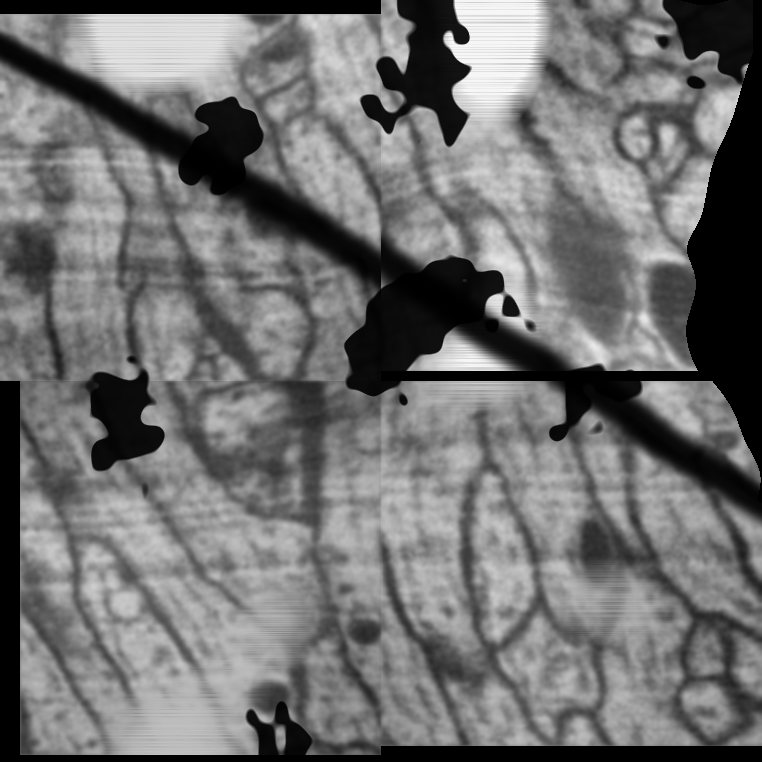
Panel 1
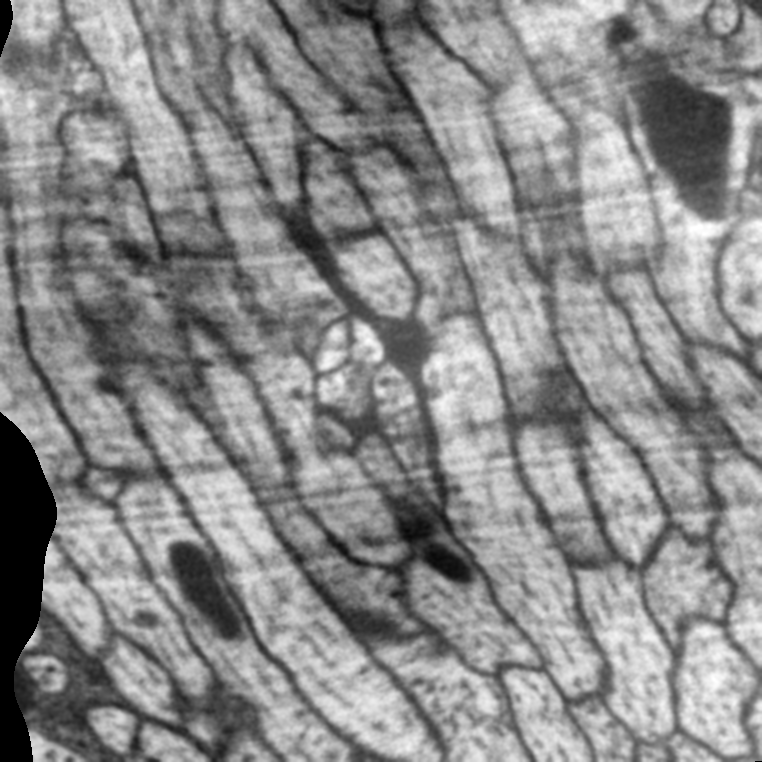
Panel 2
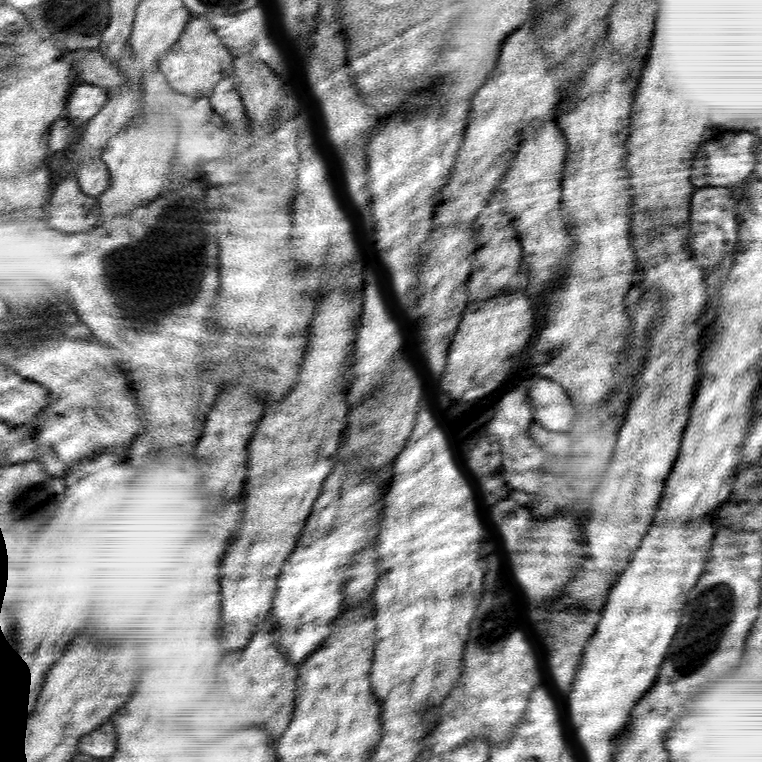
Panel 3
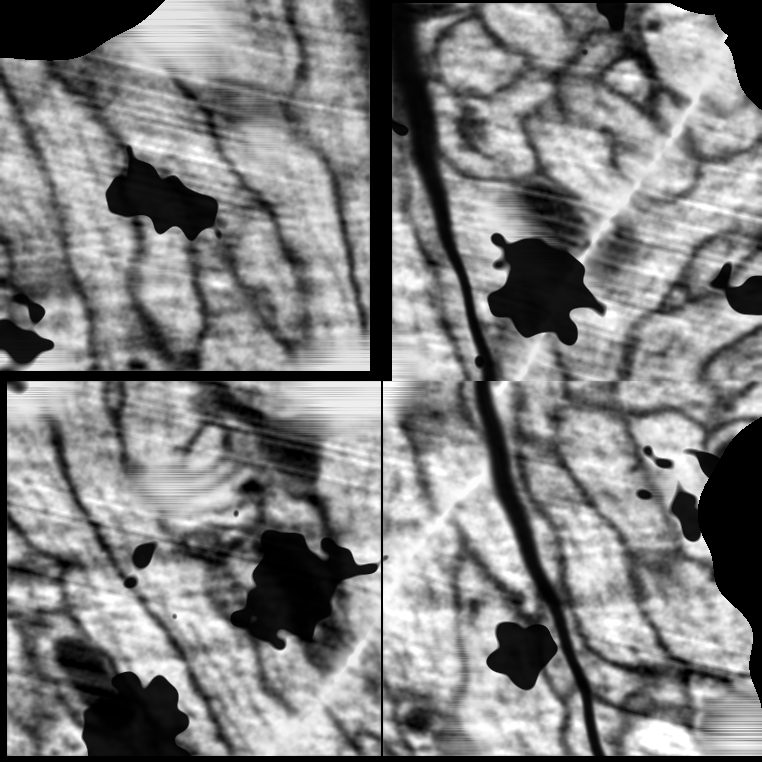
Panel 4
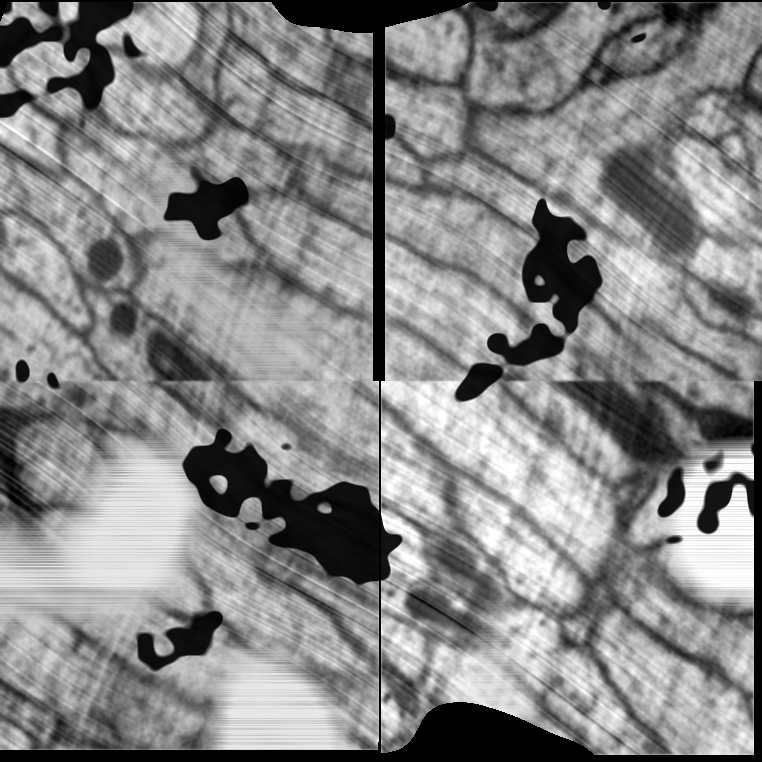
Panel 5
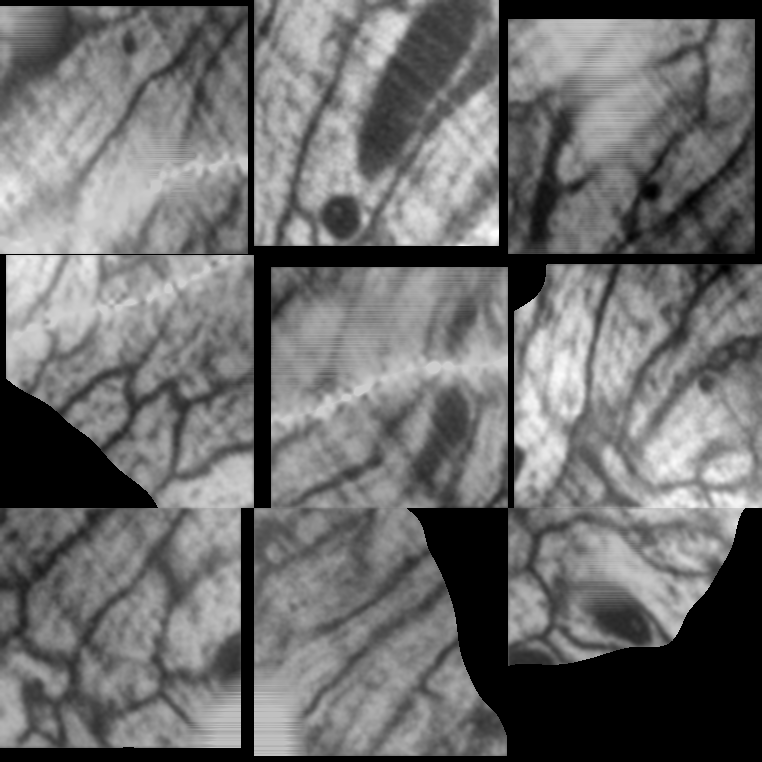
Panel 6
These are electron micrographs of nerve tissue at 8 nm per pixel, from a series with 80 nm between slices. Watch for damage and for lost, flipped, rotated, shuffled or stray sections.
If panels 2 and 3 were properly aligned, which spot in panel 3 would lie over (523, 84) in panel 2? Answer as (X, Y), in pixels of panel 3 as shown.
(317, 197)

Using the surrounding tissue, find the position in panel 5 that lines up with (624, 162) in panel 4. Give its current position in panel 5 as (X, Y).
(737, 160)

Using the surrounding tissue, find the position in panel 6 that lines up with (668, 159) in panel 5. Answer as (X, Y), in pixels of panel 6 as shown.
(461, 487)

